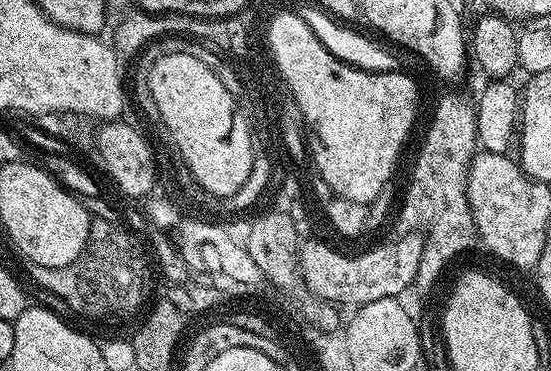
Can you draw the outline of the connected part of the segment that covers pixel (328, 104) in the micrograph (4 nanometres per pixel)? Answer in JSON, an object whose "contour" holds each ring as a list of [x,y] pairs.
{"contour":[[[284,17],[273,21],[271,45],[273,56],[279,60],[281,74],[293,81],[295,96],[303,103],[305,119],[313,124],[316,137],[315,159],[321,165],[321,173],[335,187],[337,193],[351,195],[353,200],[374,194],[390,170],[390,161],[399,148],[399,139],[407,131],[409,117],[419,103],[419,91],[411,87],[411,79],[402,70],[369,72],[351,67],[333,55],[315,38],[305,21]]]}

